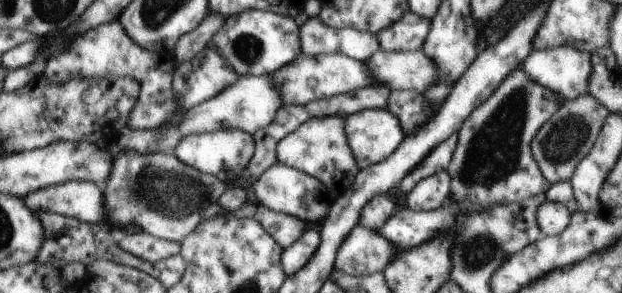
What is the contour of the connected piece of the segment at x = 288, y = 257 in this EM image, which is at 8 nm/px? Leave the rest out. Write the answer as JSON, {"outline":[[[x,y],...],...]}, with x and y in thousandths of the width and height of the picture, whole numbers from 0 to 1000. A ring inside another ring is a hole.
{"outline":[[[498,782],[489,788],[487,809],[473,840],[455,853],[453,908],[461,945],[479,932],[495,898],[495,887],[508,863],[511,836],[514,836],[514,792]]]}

